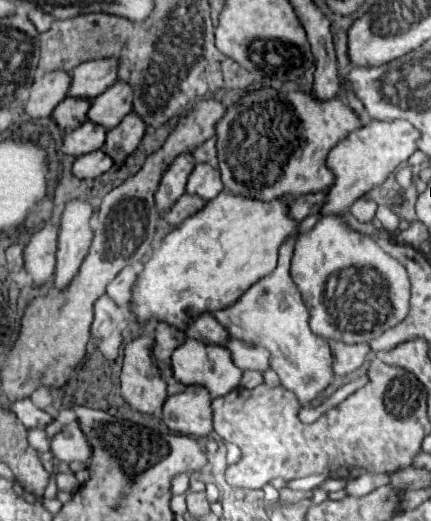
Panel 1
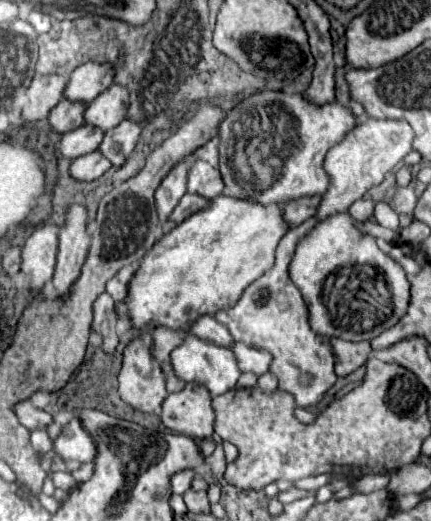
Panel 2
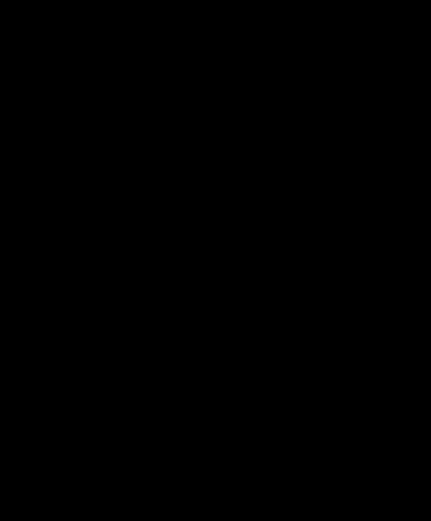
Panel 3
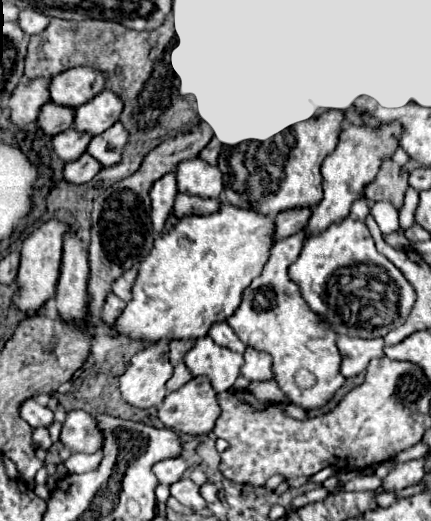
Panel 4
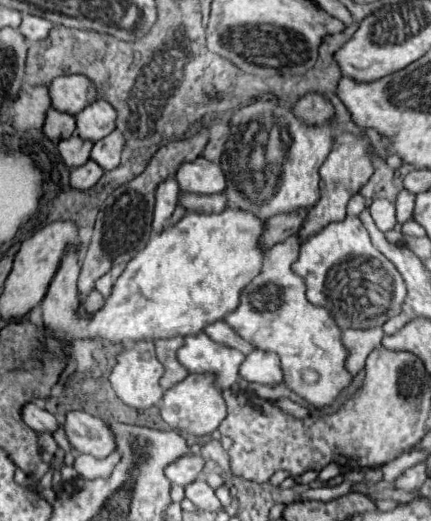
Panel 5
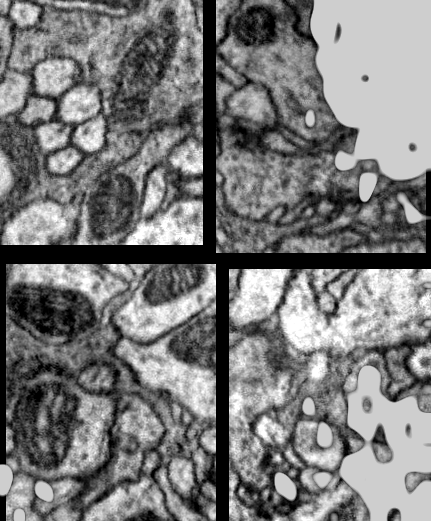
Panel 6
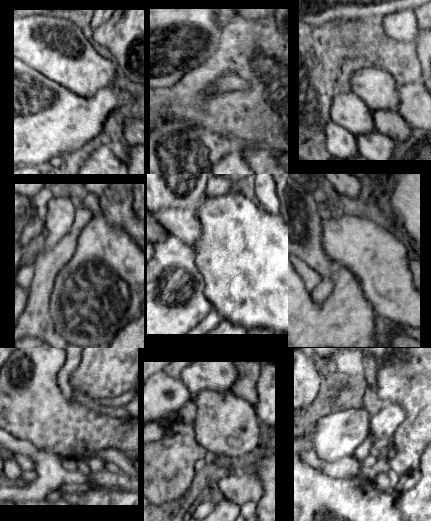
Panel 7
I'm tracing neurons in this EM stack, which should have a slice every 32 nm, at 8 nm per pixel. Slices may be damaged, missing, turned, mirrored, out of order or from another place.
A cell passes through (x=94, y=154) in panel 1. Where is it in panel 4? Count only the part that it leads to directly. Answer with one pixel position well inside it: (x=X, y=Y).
(x=81, y=171)

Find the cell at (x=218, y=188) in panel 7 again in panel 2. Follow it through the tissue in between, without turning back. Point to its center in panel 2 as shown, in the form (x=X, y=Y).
(x=190, y=204)

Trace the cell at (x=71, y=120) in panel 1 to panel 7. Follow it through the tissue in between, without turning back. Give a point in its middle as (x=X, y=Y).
(x=390, y=124)

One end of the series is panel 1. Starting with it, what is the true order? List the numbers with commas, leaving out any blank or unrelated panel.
1, 2, 4, 5, 6, 7

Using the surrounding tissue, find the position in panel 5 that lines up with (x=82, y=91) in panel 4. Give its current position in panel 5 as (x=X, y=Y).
(x=83, y=96)

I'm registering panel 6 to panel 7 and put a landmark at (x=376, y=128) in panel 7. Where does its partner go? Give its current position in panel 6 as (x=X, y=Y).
(x=48, y=119)

